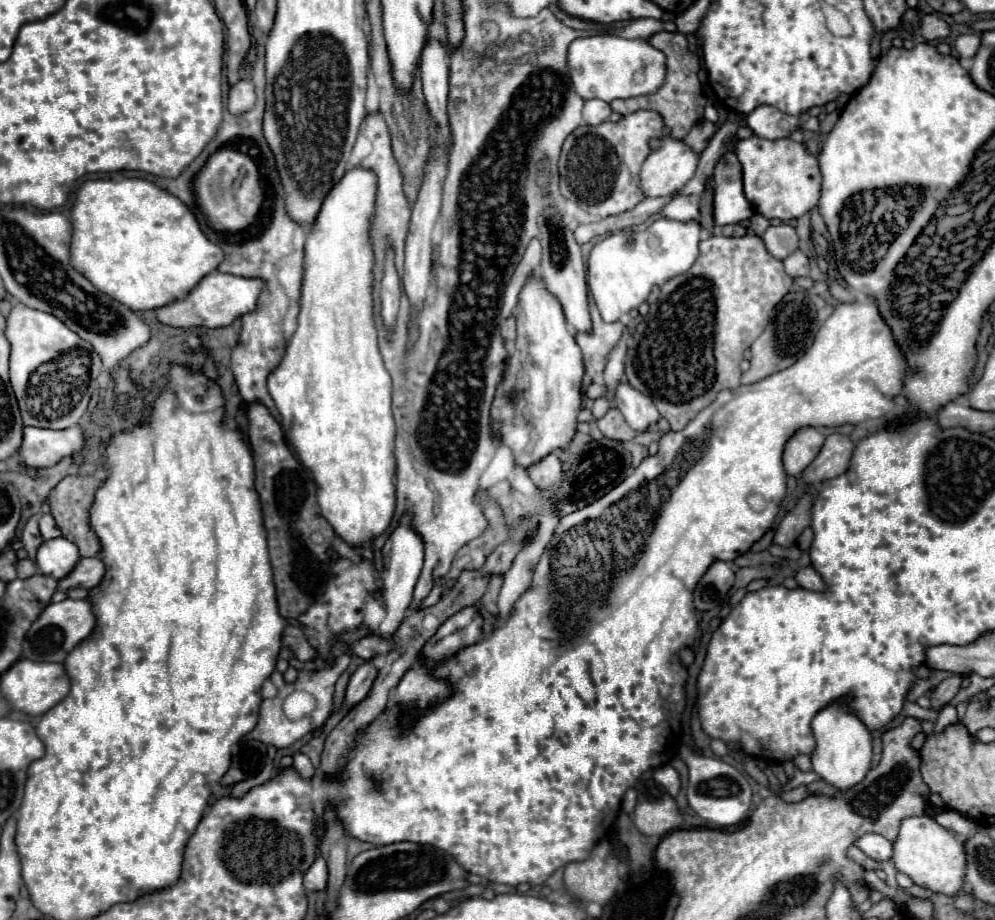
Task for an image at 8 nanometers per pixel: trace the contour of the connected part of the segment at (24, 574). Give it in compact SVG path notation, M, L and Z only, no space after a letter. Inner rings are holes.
M24 558L24 560L18 560L18 564L16 564L16 570L18 570L18 578L30 578L30 576L34 576L36 572L38 572L38 568L36 568L36 564L30 560L30 558Z

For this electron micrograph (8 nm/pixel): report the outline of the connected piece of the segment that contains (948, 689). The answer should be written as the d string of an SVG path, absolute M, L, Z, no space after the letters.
M962 676L946 678L946 680L942 680L942 682L934 688L934 692L932 692L932 696L930 696L932 710L942 710L942 708L958 694L958 690L960 690L960 680L962 680Z

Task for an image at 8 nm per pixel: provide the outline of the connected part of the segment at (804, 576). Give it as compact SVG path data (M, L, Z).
M808 566L806 568L798 568L796 574L794 574L794 578L806 590L814 590L814 592L824 592L826 590L826 584L824 584L822 576L812 566L810 568Z

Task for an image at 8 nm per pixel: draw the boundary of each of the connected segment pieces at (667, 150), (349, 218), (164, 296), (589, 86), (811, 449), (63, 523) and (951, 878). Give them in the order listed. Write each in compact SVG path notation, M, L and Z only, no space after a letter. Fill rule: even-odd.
M662 136L662 144L654 150L640 172L640 186L646 196L670 196L680 190L696 172L700 154L696 154L684 140Z
M352 168L330 190L322 210L306 238L306 260L300 296L298 326L286 346L280 366L270 374L268 390L282 416L286 442L316 480L316 498L322 516L350 546L360 546L388 530L396 510L396 456L392 418L392 382L378 352L378 334L372 316L372 266L368 242L370 216L374 212L376 180L372 172Z
M124 178L118 182L86 180L76 190L76 198L70 208L70 222L72 268L88 278L100 292L130 310L154 310L162 304L170 304L174 296L182 296L186 288L194 288L202 276L216 270L222 262L222 250L202 234L194 214L176 196L142 178Z
M596 34L576 38L568 48L568 68L578 96L584 100L632 98L654 94L666 78L666 56L642 38L622 38L618 34Z
M810 426L796 430L794 436L790 436L784 446L782 464L784 464L786 474L798 476L814 460L822 444L824 444L824 434L820 430L810 428Z
M66 476L62 482L58 482L58 486L46 498L50 504L50 512L56 520L56 526L60 528L66 540L78 546L80 556L98 556L100 552L98 538L94 536L88 524L88 510L90 510L90 504L94 502L94 492L100 488L100 484L102 480L96 476Z
M912 816L902 820L898 838L894 842L892 860L898 872L908 874L914 880L914 884L928 888L932 892L954 896L964 886L966 876L964 840L958 834L950 832L948 828L940 826L930 816Z

